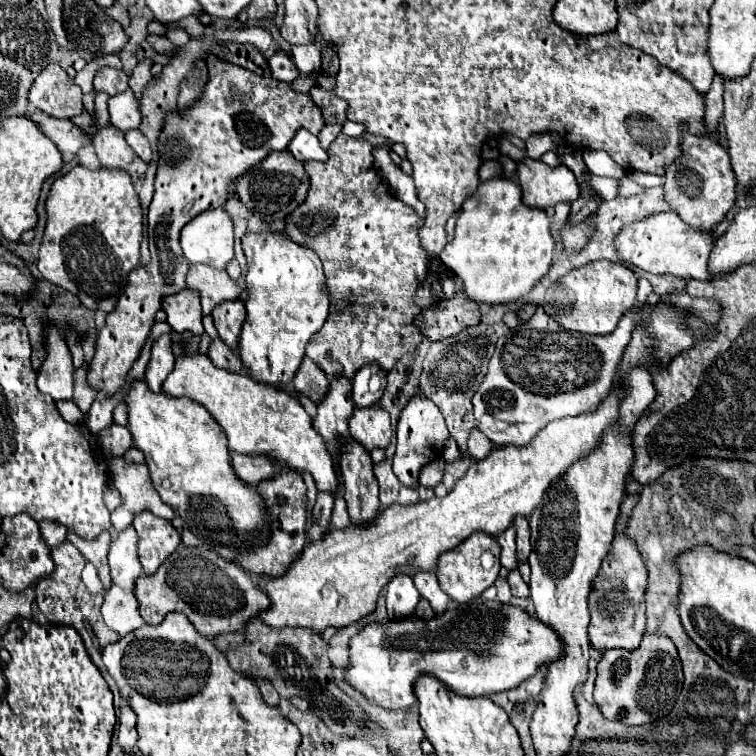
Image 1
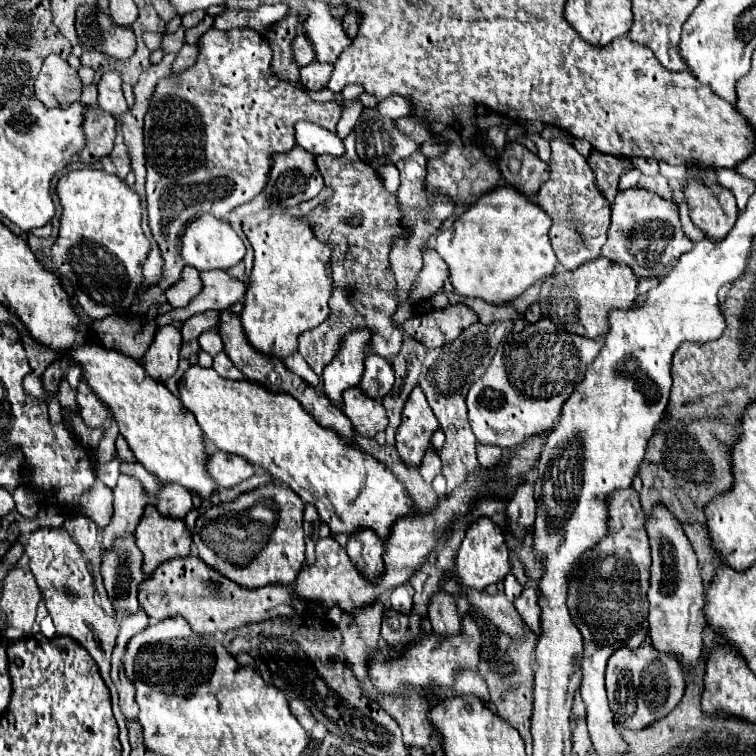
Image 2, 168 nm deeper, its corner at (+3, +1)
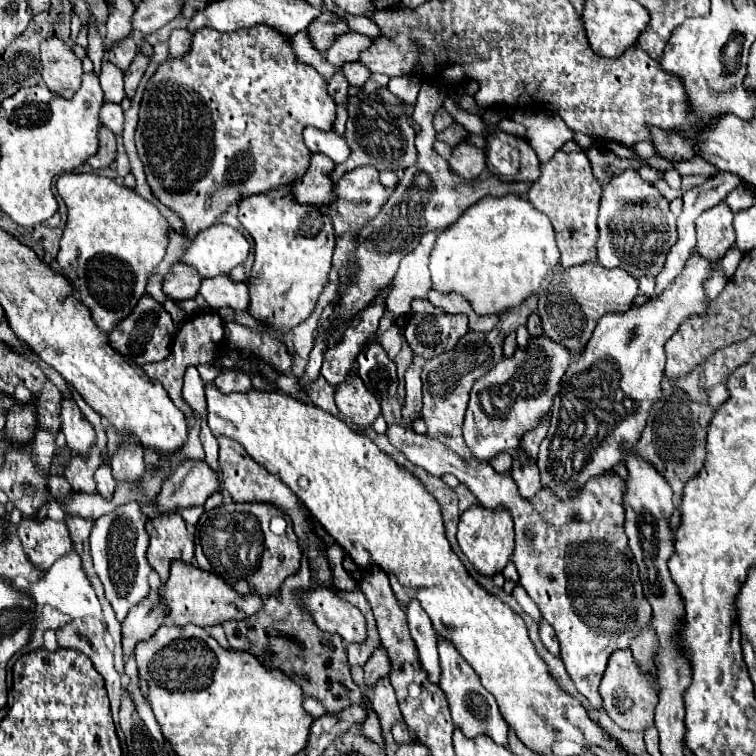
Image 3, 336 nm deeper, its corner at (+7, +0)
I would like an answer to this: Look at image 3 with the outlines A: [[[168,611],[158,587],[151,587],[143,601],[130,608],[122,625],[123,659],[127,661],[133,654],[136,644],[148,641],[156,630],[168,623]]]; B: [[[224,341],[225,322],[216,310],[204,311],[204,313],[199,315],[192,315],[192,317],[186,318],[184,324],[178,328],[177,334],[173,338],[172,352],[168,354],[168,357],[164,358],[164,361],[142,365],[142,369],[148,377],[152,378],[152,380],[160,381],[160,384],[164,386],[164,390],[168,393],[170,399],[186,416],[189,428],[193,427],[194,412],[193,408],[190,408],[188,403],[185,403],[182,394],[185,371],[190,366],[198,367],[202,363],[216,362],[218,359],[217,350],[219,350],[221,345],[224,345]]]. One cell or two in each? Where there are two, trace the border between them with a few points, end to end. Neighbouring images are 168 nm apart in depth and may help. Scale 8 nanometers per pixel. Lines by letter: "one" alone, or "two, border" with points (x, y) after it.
A: one
B: one

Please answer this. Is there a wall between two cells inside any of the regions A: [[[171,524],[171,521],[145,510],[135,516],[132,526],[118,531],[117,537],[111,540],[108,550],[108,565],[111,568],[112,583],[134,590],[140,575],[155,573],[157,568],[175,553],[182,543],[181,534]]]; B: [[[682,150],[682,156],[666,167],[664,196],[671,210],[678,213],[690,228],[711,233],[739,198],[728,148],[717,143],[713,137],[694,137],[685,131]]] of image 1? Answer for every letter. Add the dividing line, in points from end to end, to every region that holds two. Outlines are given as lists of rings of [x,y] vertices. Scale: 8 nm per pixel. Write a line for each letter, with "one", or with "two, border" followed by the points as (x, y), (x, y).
A: two, border (132, 526), (137, 535), (137, 554), (143, 572)
B: one

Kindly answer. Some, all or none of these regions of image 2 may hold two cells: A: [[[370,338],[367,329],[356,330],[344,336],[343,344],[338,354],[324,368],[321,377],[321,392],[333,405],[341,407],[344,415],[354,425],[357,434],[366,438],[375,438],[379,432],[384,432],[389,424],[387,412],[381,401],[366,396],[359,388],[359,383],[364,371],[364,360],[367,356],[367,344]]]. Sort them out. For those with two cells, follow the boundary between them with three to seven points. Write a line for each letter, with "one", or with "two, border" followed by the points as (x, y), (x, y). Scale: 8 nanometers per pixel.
A: two, border (358, 387), (349, 387), (342, 394), (340, 405)

